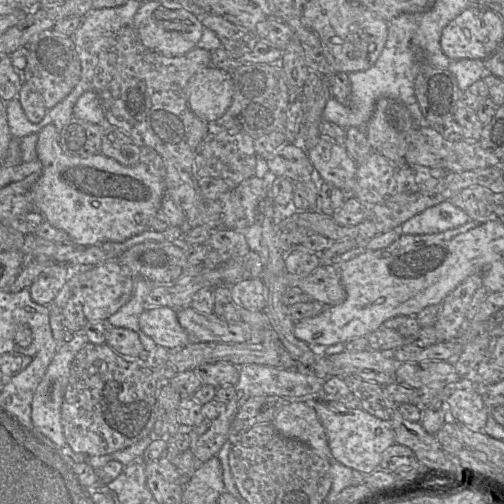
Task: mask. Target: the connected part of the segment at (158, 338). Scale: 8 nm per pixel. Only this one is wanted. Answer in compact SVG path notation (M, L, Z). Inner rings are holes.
M165 306L148 307L139 317L140 328L157 345L177 350L190 343L178 321L177 311Z

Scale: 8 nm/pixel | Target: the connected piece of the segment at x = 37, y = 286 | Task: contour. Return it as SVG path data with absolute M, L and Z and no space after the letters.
M50 264L28 288L32 300L37 304L50 305L72 272L67 265Z

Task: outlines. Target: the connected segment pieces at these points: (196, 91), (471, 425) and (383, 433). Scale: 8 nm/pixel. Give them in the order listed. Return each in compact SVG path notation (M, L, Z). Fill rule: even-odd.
M213 66L196 73L189 80L186 89L186 101L190 110L209 124L224 115L232 97L230 74Z
M468 378L455 379L455 388L448 398L449 419L461 423L470 430L484 432L490 409Z
M314 398L311 401L326 431L330 452L335 461L362 474L379 469L384 452L395 443L391 425L363 409L349 408L336 401Z

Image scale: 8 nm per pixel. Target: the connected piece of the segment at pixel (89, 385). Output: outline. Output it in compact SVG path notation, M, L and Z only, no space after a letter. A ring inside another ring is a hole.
M88 342L75 356L61 408L65 439L76 453L107 455L151 434L157 420L159 381L144 356L123 357L107 343Z

